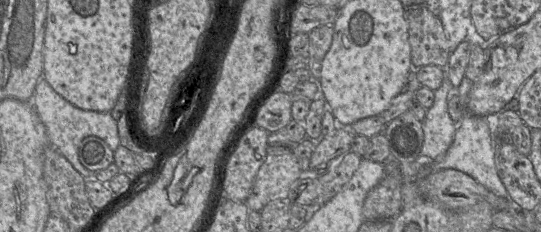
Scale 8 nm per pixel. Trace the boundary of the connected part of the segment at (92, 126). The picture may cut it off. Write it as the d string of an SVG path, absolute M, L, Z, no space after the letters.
M44 78L36 85L32 105L46 128L49 144L70 162L85 182L96 181L95 172L89 171L80 162L80 144L85 138L95 136L102 139L111 150L116 151L121 146L117 121L110 113L86 111L72 105L56 93Z

